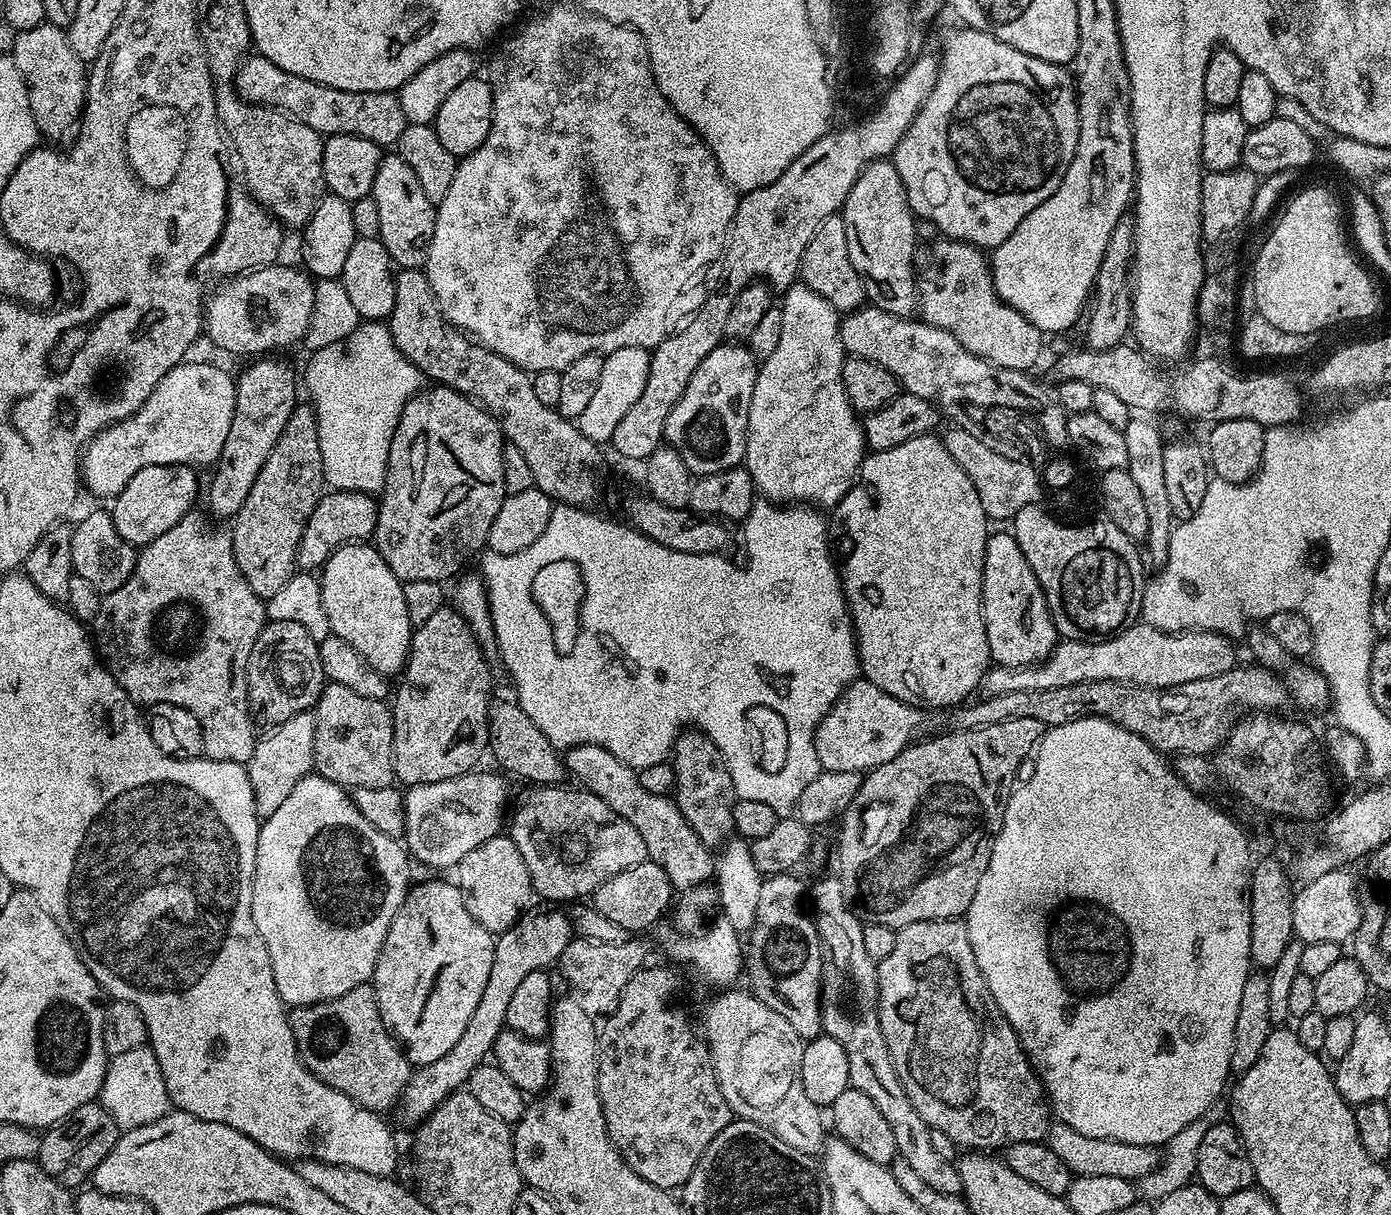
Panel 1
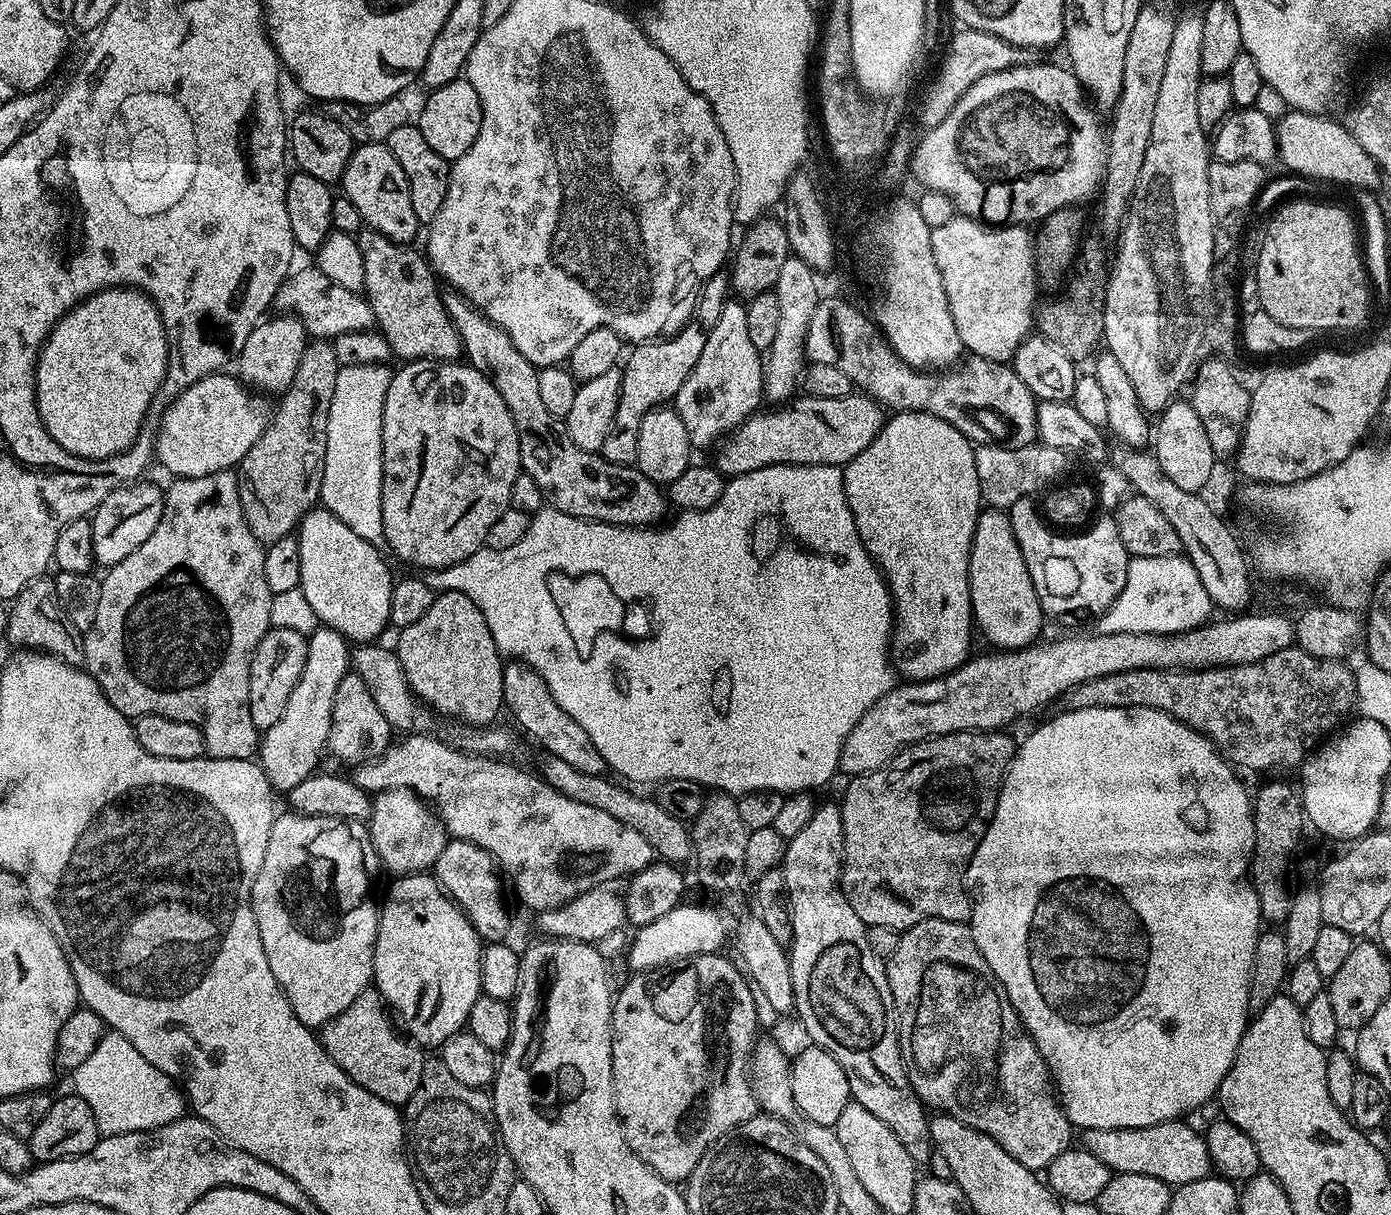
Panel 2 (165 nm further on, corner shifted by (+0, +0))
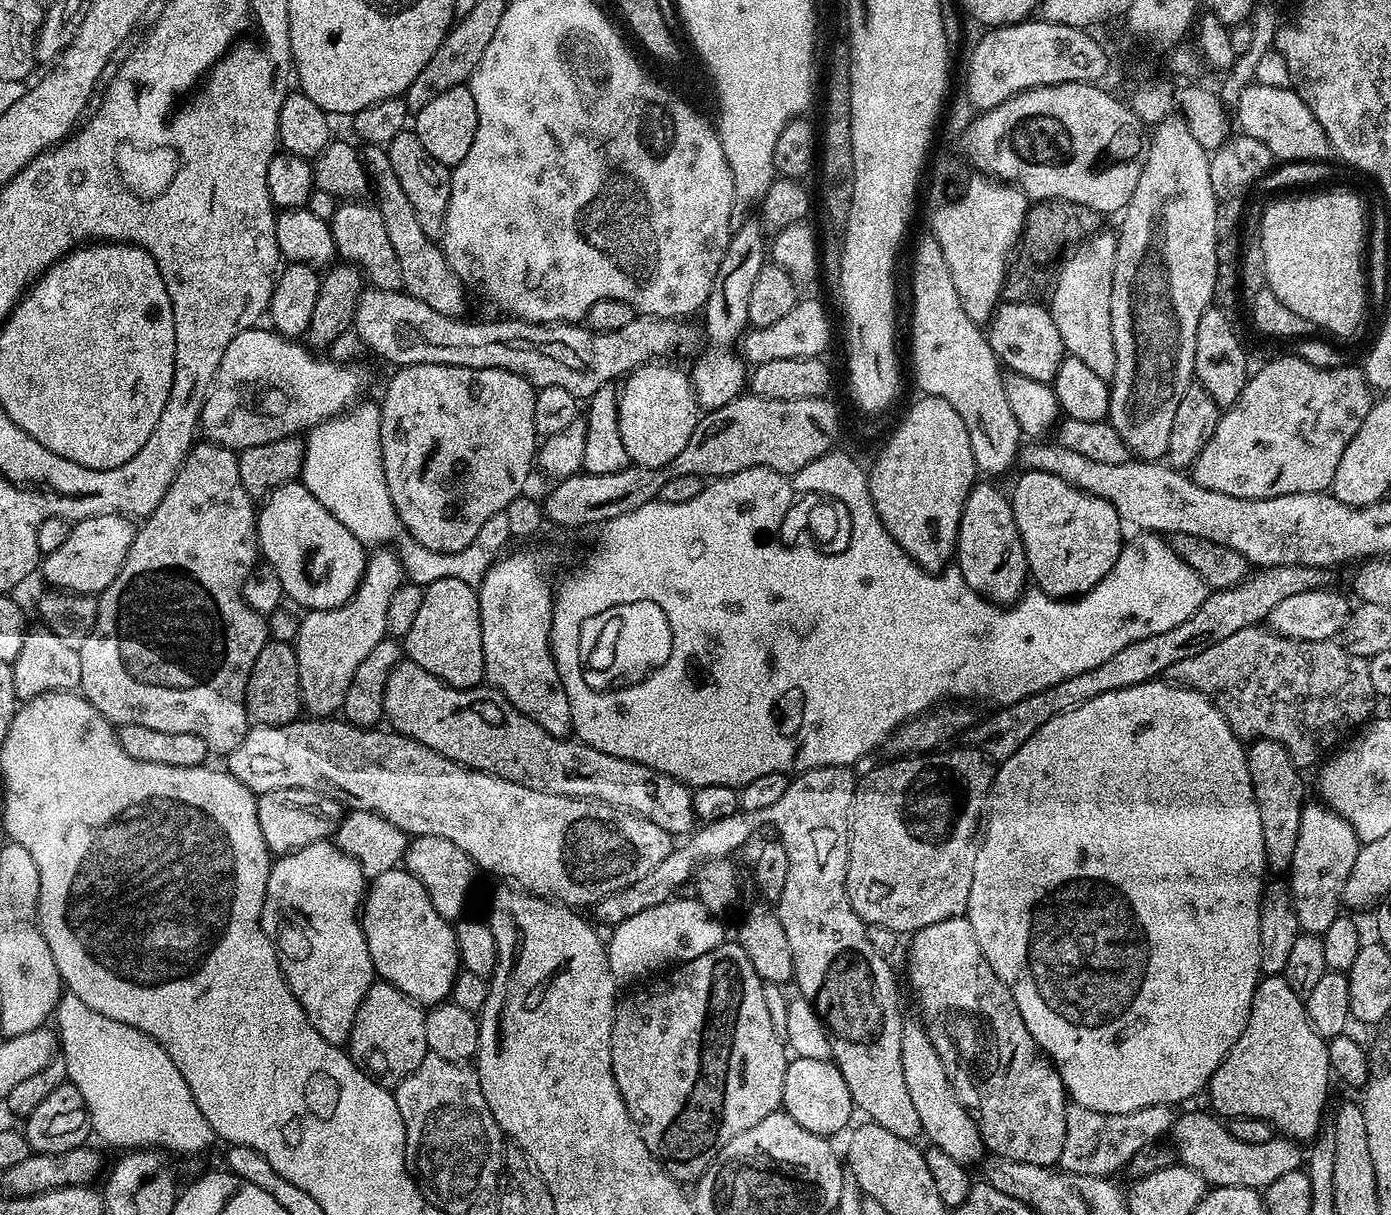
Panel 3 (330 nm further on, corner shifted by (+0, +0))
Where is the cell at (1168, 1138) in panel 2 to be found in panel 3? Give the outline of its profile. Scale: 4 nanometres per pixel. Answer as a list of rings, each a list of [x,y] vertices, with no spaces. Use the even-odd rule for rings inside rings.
[[[1208,1110],[1184,1112],[1181,1116],[1179,1113],[1172,1121],[1171,1136],[1179,1163],[1202,1174],[1208,1185],[1217,1188],[1238,1186],[1263,1190],[1270,1186],[1270,1182],[1282,1178],[1282,1174],[1301,1171],[1306,1160],[1301,1145],[1287,1138],[1274,1138],[1270,1142],[1238,1142],[1238,1138],[1230,1134],[1227,1123]]]

